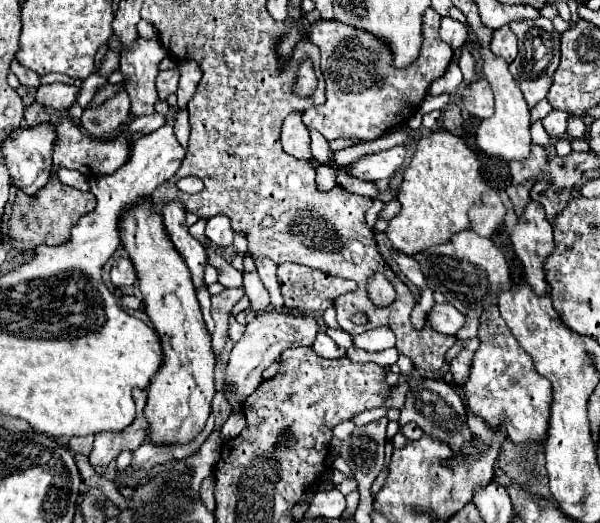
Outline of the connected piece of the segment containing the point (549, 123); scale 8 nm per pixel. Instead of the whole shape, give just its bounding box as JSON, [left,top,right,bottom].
[544,110,568,140]

